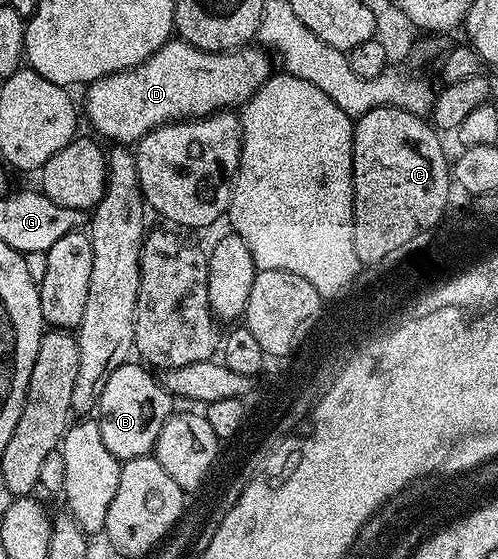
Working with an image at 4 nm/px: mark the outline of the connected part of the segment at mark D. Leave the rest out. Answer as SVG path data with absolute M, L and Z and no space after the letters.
M170 40L159 47L146 62L88 83L89 103L86 104L85 110L89 113L90 124L102 134L102 139L110 138L110 143L113 144L136 144L143 136L168 122L205 118L209 114L225 112L248 102L249 97L269 78L271 67L268 57L270 58L270 55L257 44L216 54L195 48L190 42Z

